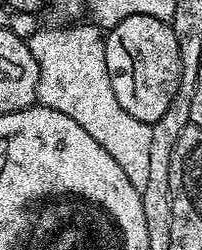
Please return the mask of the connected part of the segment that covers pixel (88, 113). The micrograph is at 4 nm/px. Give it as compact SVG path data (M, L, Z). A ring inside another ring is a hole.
M79 22L74 26L50 27L40 27L39 31L27 40L33 58L37 58L38 103L44 108L61 110L61 114L73 118L77 126L81 126L91 137L97 138L97 142L101 142L101 146L105 146L105 150L113 154L113 159L116 160L117 166L121 166L121 170L125 170L129 182L133 182L135 188L143 189L149 178L149 150L153 139L151 125L133 118L133 114L129 114L129 110L123 109L121 102L117 102L117 94L113 94L113 82L109 82L109 66L105 66L107 41L104 33L90 22Z

